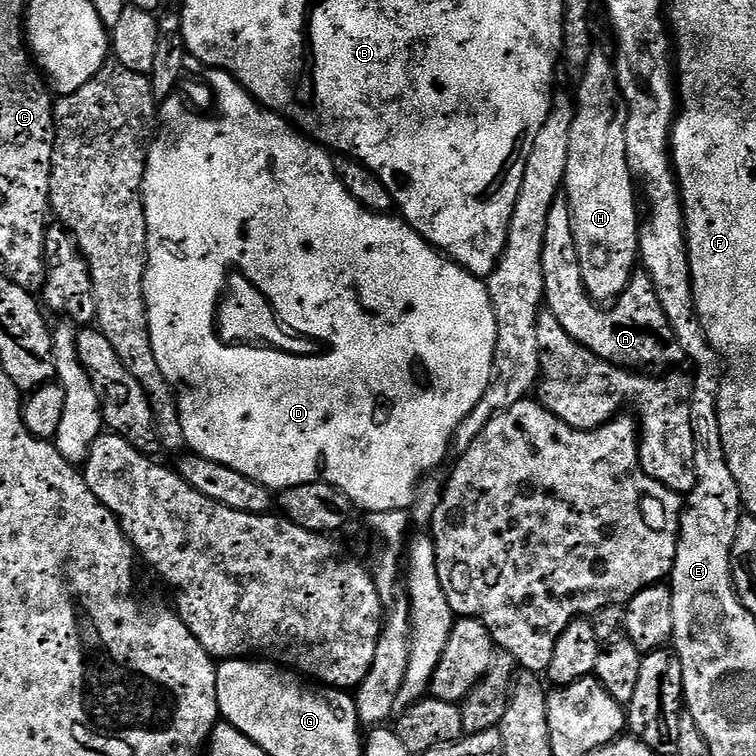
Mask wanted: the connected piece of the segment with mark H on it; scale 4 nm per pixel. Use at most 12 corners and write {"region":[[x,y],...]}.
{"region":[[593,47],[563,191],[582,282],[624,293],[642,212],[613,57]]}

